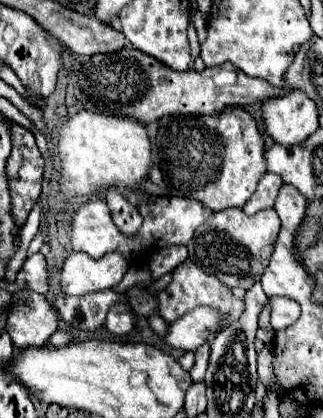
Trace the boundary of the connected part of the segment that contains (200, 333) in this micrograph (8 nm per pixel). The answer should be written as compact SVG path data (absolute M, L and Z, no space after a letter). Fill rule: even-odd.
M200 307L170 323L162 341L172 349L196 351L206 343L208 333L214 331L220 331L220 315L216 315L216 311L208 311L208 307Z

